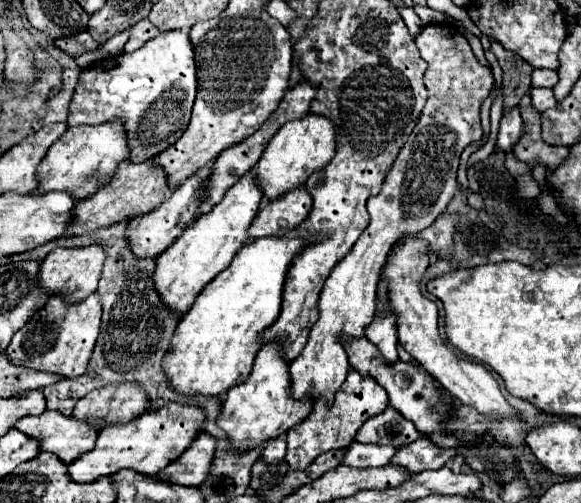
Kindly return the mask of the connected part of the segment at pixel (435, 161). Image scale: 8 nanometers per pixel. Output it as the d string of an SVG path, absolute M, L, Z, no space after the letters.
M440 23L426 25L416 37L416 47L428 63L424 73L428 101L412 137L408 137L384 179L382 191L368 199L370 225L324 283L318 301L318 321L308 335L306 347L290 363L292 393L296 399L308 395L312 399L324 397L328 405L332 403L332 393L344 383L350 369L342 337L362 337L364 325L372 321L372 313L376 313L376 283L392 245L400 239L400 233L418 233L446 211L450 199L458 191L456 171L460 153L466 145L482 137L480 105L494 87L492 69L478 63L464 35L452 27L440 27Z

